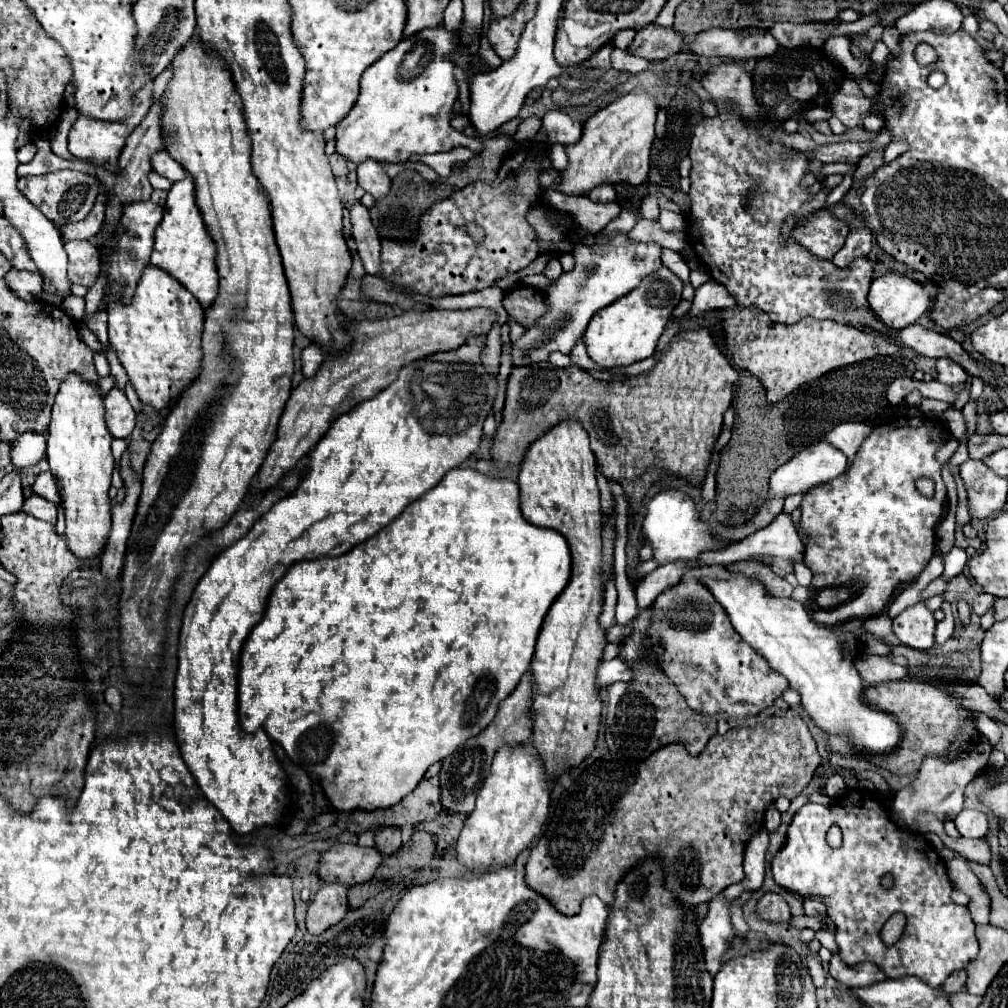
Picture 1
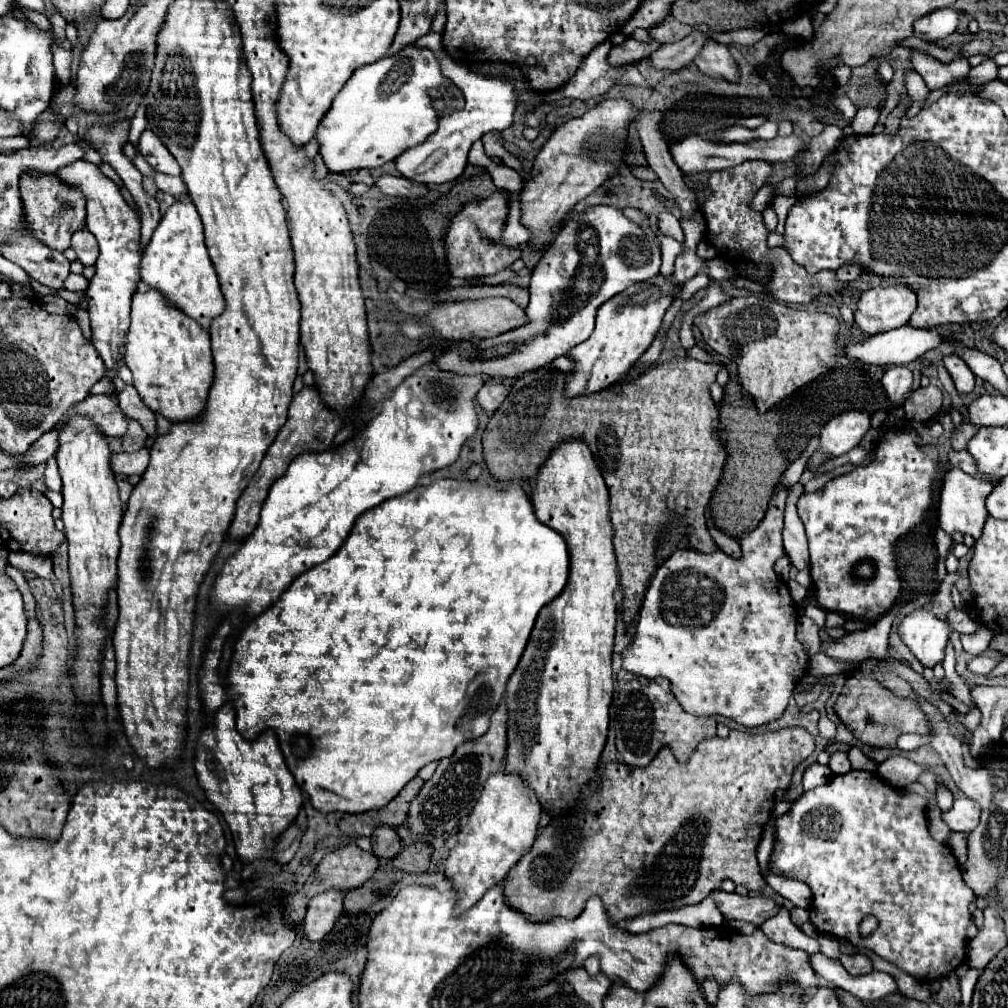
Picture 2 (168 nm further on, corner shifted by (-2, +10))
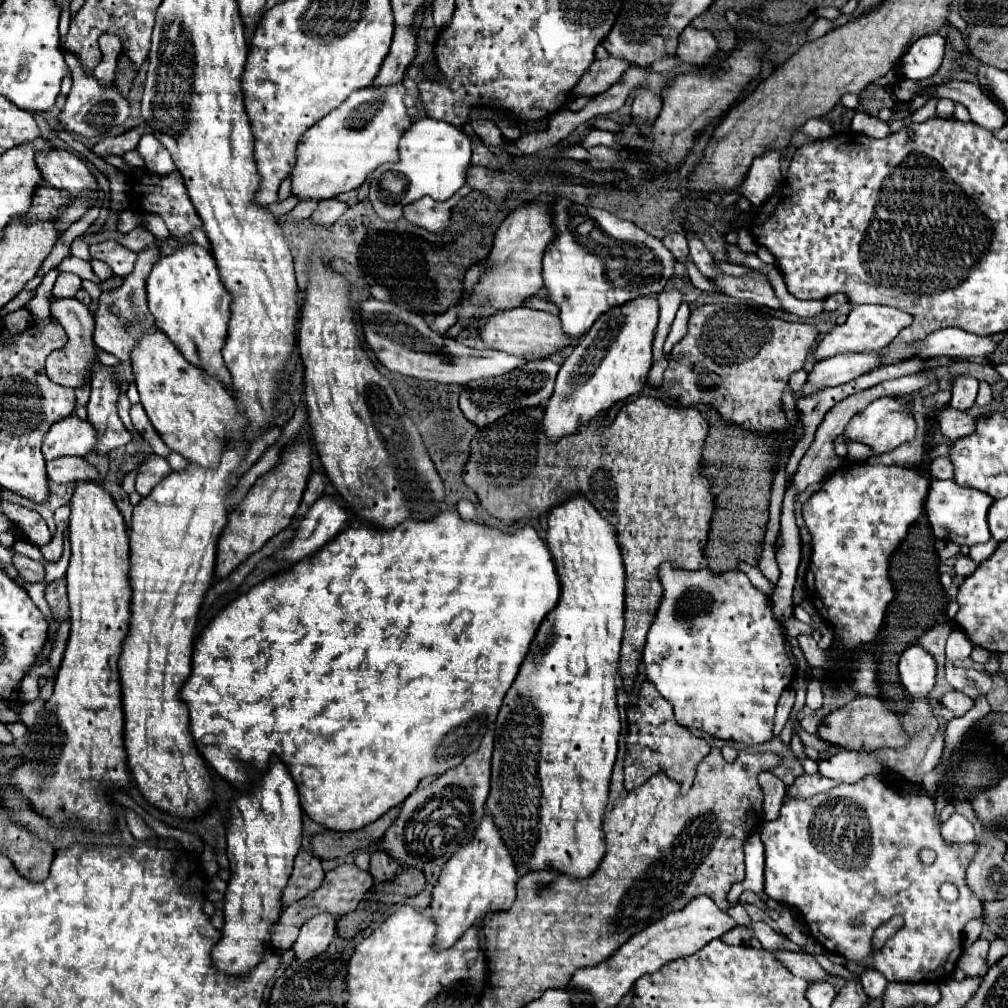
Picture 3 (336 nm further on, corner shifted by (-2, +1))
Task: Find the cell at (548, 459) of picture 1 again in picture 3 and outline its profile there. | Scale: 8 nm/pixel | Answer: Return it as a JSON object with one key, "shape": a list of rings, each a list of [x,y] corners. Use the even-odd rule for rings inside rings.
{"shape":[[[574,494],[572,498],[564,500],[562,504],[554,506],[548,512],[548,530],[546,530],[546,542],[548,548],[554,556],[556,562],[556,570],[560,576],[560,600],[556,604],[556,608],[542,620],[536,638],[530,644],[530,650],[520,666],[520,672],[512,684],[512,688],[506,692],[504,702],[500,706],[500,714],[498,714],[498,722],[496,722],[496,742],[494,742],[494,760],[492,760],[492,788],[490,788],[490,796],[488,796],[488,810],[494,816],[502,838],[510,850],[510,854],[514,856],[516,864],[518,864],[518,872],[520,876],[526,874],[528,870],[540,870],[540,868],[556,868],[568,876],[576,876],[576,878],[584,878],[590,876],[602,856],[604,856],[604,832],[602,832],[602,814],[604,808],[608,804],[608,784],[610,784],[610,774],[612,774],[612,766],[616,760],[616,752],[618,752],[618,732],[620,732],[620,718],[618,718],[617,707],[617,689],[615,685],[615,677],[618,673],[618,656],[620,656],[620,640],[622,640],[622,630],[624,630],[624,564],[622,564],[622,554],[620,554],[620,546],[618,546],[618,534],[614,532],[614,528],[610,526],[610,522],[590,504],[590,500],[586,500],[580,494]]]}

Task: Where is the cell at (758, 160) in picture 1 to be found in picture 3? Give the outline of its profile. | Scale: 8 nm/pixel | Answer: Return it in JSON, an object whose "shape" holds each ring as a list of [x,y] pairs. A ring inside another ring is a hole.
{"shape":[[[692,26],[684,28],[680,34],[678,56],[694,66],[706,66],[718,52],[718,42],[708,30],[696,30]]]}

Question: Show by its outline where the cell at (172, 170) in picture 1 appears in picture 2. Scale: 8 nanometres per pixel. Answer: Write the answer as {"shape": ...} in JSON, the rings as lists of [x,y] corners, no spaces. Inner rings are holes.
{"shape":[[[144,129],[140,135],[140,153],[152,165],[154,171],[166,173],[166,175],[180,175],[178,161],[150,129]]]}

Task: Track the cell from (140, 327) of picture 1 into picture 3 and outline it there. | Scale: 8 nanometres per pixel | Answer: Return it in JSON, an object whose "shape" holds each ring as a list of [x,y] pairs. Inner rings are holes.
{"shape":[[[158,328],[142,332],[138,344],[132,348],[132,370],[140,392],[140,404],[166,446],[186,460],[194,460],[198,466],[218,466],[228,432],[242,430],[246,424],[230,390],[220,384],[218,378],[190,364]]]}

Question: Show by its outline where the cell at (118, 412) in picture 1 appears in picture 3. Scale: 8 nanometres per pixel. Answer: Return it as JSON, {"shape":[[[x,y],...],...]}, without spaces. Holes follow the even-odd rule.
{"shape":[[[66,416],[56,422],[42,444],[42,454],[46,460],[56,460],[62,456],[86,456],[94,450],[98,442],[98,430],[78,416]]]}

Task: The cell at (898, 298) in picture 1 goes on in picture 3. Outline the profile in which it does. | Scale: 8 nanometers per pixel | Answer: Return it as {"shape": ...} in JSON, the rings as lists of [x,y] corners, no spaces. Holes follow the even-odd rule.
{"shape":[[[858,304],[848,314],[846,324],[836,326],[832,332],[828,332],[822,338],[822,342],[818,344],[818,348],[814,352],[814,358],[816,360],[824,360],[824,358],[830,358],[830,356],[840,354],[840,352],[866,352],[866,350],[874,350],[874,348],[880,350],[880,348],[888,346],[888,342],[892,342],[900,334],[900,330],[910,326],[912,320],[914,318],[908,312],[900,312],[900,308]]]}

